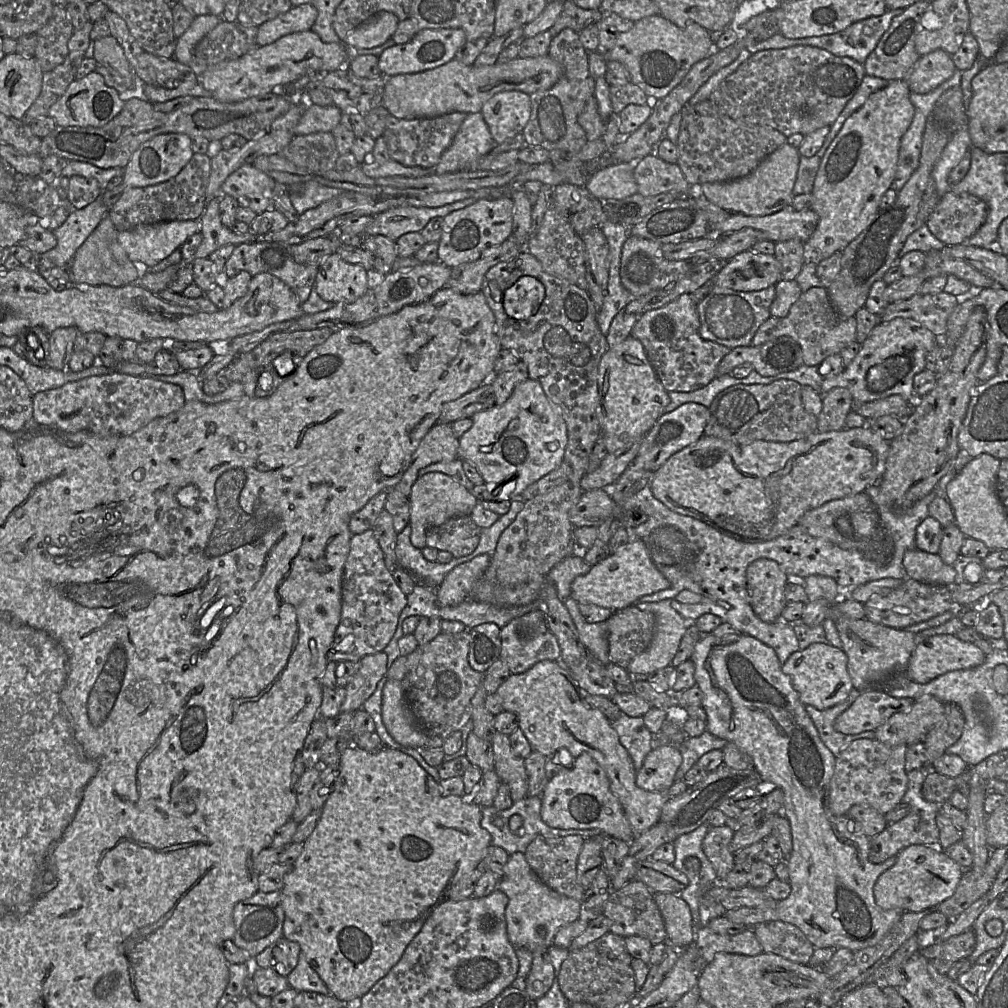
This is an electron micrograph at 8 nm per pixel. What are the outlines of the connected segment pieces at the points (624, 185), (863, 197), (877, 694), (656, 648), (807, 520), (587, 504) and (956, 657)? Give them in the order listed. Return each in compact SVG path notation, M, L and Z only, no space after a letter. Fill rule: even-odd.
M619 163L593 173L586 189L601 202L621 200L638 192L634 178L634 163Z
M905 79L889 81L888 85L872 93L865 103L843 123L837 136L826 150L817 172L812 191L812 209L818 215L814 233L804 243L804 263L818 264L842 250L868 226L870 218L879 210L885 192L891 188L899 158L900 143L910 127L915 109L910 101L911 90Z
M881 689L862 691L851 706L837 717L834 728L848 735L875 731L893 714L909 711L914 701L893 698Z
M667 600L641 603L638 607L654 615L655 632L650 645L632 659L626 670L632 675L648 675L671 664L689 622Z
M863 493L832 500L807 511L798 521L813 537L827 540L843 549L856 550L879 566L888 565L894 556L894 541L881 522L877 507Z
M604 489L583 491L579 501L569 511L569 520L576 527L598 527L607 519L615 519L624 528L635 528L647 520L639 508L625 509L613 501Z
M935 635L918 642L906 667L912 682L925 684L945 673L974 668L984 662L985 654L973 643L961 641L956 635Z

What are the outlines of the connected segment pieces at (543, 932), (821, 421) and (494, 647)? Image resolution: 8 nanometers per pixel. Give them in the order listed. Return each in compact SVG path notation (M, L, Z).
M522 852L510 854L497 889L509 899L505 909L507 936L515 948L526 948L533 954L548 951L556 932L579 918L580 902L548 887L530 867Z
M834 388L822 396L823 408L818 416L817 432L840 431L845 428L848 413L854 410L854 400L847 388Z
M483 623L469 631L469 664L473 670L483 674L500 658L501 628L495 623Z

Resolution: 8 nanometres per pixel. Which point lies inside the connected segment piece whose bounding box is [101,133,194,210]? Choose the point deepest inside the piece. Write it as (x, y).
(159, 159)

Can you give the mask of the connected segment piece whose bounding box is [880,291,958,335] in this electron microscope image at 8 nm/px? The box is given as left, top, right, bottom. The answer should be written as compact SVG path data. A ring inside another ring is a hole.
M944 291L938 294L915 294L909 299L889 303L880 315L883 322L908 318L919 322L935 335L944 335L947 320L958 305L956 297Z

